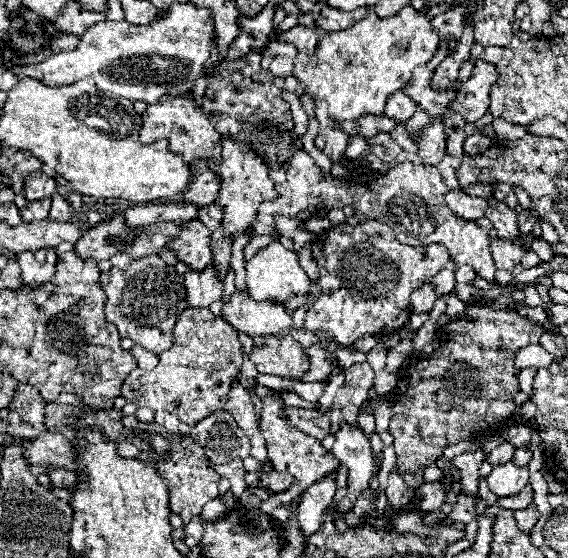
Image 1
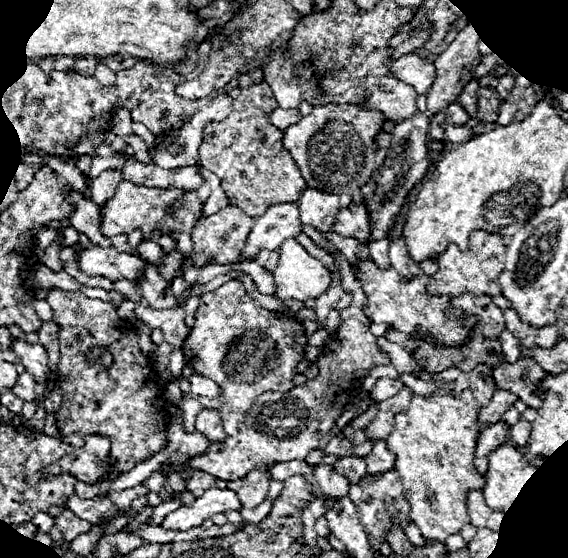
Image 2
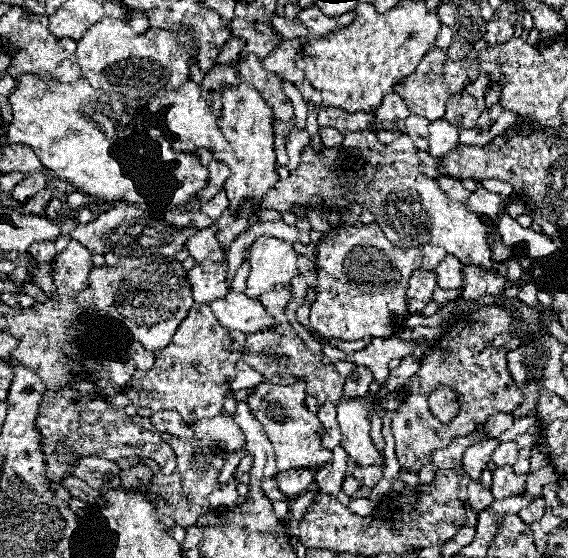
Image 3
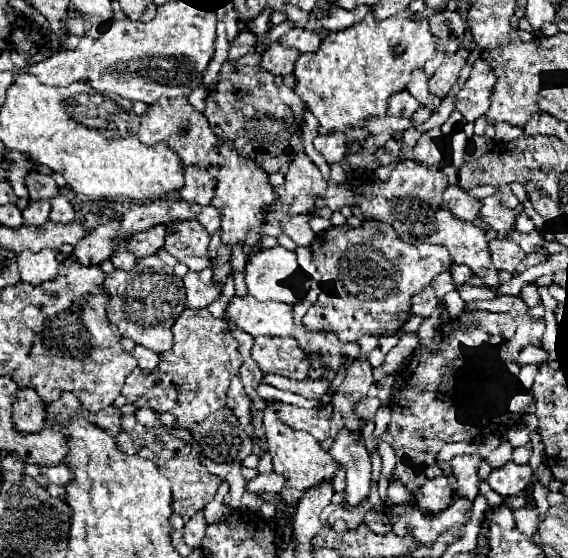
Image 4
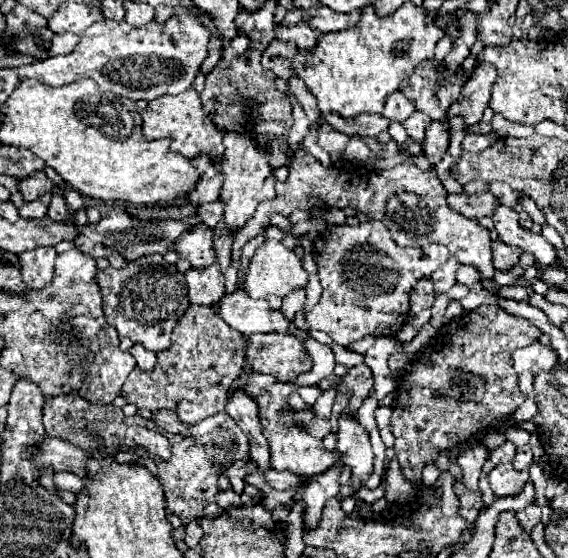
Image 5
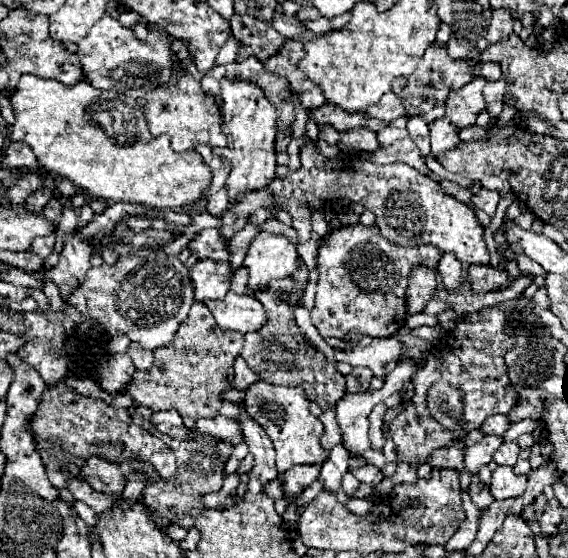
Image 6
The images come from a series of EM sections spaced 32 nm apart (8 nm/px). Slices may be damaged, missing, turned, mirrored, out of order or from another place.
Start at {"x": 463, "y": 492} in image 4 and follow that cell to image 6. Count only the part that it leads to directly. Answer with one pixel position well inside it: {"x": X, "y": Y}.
{"x": 477, "y": 456}

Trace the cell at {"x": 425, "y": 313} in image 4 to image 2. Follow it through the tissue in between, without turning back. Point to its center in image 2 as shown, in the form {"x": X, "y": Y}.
{"x": 203, "y": 390}

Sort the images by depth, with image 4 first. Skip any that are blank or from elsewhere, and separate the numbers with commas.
4, 1, 5, 2, 3, 6

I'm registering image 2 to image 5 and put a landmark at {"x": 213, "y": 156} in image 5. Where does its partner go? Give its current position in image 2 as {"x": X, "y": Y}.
{"x": 426, "y": 277}

